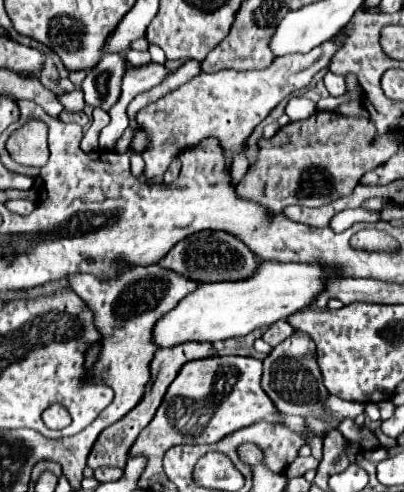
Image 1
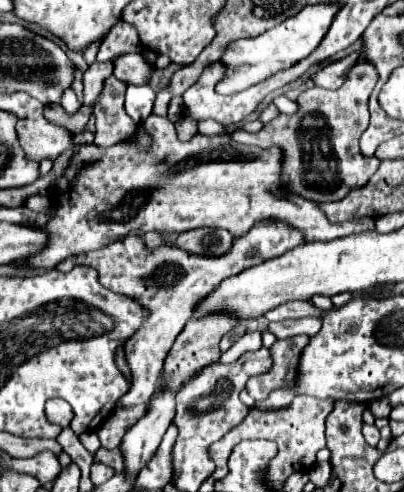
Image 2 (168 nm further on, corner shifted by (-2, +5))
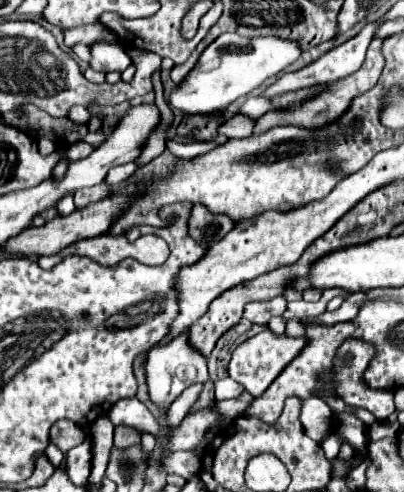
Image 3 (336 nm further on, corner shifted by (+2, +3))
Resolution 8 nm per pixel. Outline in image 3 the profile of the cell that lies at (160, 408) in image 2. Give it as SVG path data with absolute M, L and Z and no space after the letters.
M188 330L170 338L168 342L154 346L148 352L148 364L146 364L146 376L148 376L148 390L152 402L160 410L168 410L170 404L182 394L184 388L196 384L196 382L206 382L208 380L208 370L206 370L206 358L190 346L188 340Z

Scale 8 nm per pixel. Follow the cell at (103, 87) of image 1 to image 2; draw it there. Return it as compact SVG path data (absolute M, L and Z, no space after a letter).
M114 76L106 78L106 84L100 92L100 100L94 106L96 116L96 146L112 146L122 140L128 140L138 124L124 110L124 92L126 84Z

